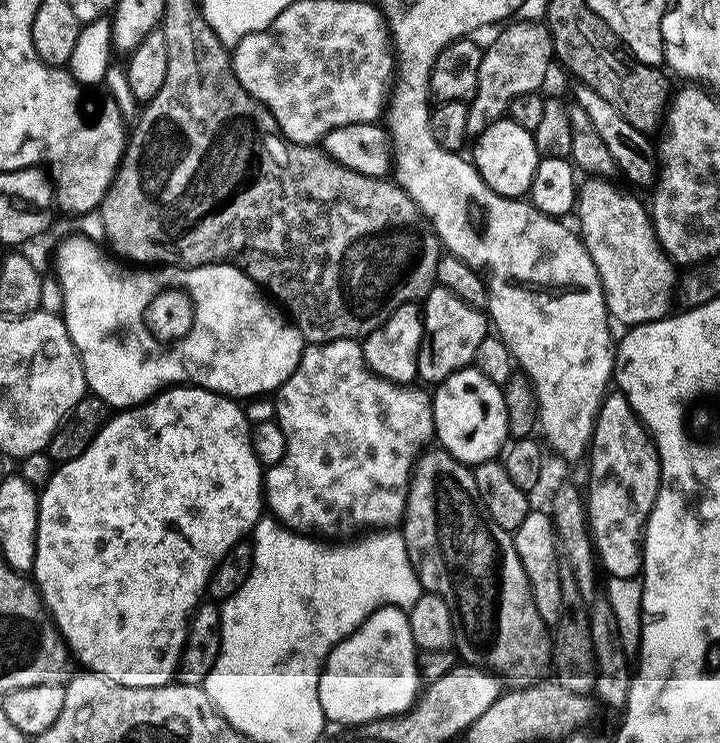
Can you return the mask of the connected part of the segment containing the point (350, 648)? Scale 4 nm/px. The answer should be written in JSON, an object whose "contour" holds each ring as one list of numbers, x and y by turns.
{"contour":[[380,608,372,612,324,659,318,682,318,702,322,702,325,721,336,724,363,726,372,720,385,720,388,716,407,713,417,703,422,692,422,677,418,663,418,649,410,634,408,613,403,608]]}

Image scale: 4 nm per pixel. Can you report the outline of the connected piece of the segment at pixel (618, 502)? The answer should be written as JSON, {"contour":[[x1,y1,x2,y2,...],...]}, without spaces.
{"contour":[[619,390,609,391,600,403,587,464,586,511,599,567,608,576,639,577,644,566,644,529,660,492,660,459,655,440]]}

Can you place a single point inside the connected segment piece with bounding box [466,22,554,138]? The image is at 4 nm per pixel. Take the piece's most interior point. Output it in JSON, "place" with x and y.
{"place":[519,61]}

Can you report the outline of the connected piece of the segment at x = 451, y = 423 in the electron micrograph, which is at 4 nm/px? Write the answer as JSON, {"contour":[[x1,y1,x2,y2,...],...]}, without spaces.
{"contour":[[469,366,450,374,441,384,435,385,431,398,432,427,439,447,461,464,469,466,495,460,501,455,510,440,501,385,490,382,490,378,483,376,475,366]]}

